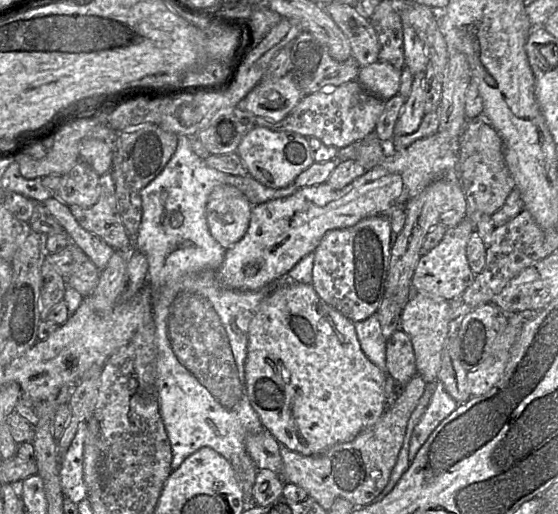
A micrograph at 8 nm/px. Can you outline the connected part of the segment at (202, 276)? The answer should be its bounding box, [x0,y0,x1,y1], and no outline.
[135,136,298,471]

